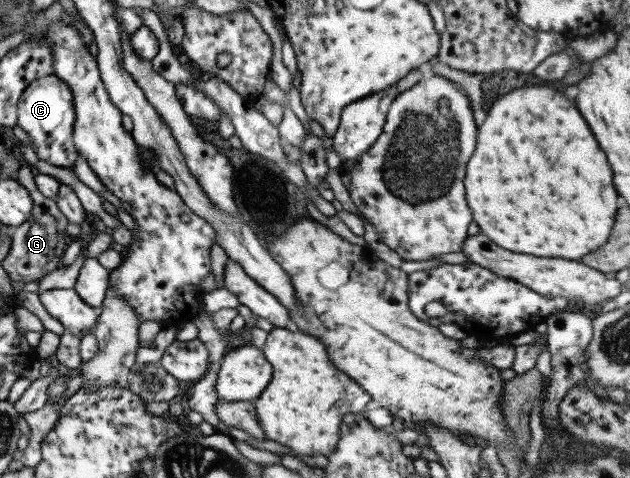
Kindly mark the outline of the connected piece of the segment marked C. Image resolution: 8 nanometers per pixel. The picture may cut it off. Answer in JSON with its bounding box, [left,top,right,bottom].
[16,73,77,167]

